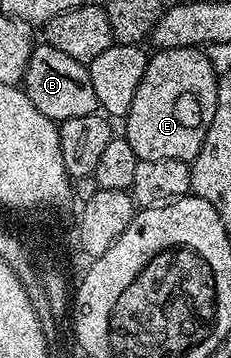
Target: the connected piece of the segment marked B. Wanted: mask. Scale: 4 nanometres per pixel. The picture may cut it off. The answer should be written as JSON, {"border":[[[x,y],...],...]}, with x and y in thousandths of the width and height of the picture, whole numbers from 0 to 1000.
{"border":[[[199,117],[160,120],[143,131],[95,243],[130,285],[147,285],[147,296],[182,307],[199,330],[247,341],[411,324],[433,302],[424,263],[407,263],[407,237],[390,232],[377,176],[303,162],[303,151],[268,151],[268,140],[234,140],[234,128]]]}

